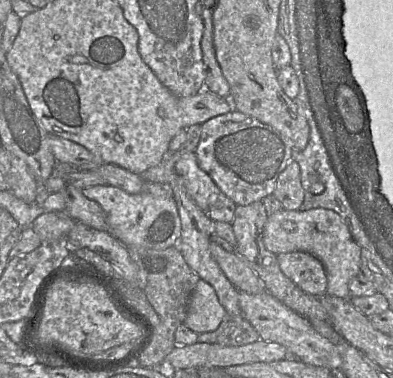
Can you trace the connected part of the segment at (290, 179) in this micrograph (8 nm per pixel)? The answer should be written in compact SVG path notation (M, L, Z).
M293 159L279 174L272 193L285 210L299 210L304 200L304 190L300 180L300 167Z

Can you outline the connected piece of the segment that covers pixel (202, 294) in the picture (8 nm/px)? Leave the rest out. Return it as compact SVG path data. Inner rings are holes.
M200 279L191 293L183 323L190 330L201 334L216 330L225 316L227 312L220 304L213 287Z

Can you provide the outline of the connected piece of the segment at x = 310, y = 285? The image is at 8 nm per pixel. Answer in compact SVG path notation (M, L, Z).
M303 251L281 253L277 255L277 262L284 275L305 293L315 297L326 293L325 269L312 254Z

